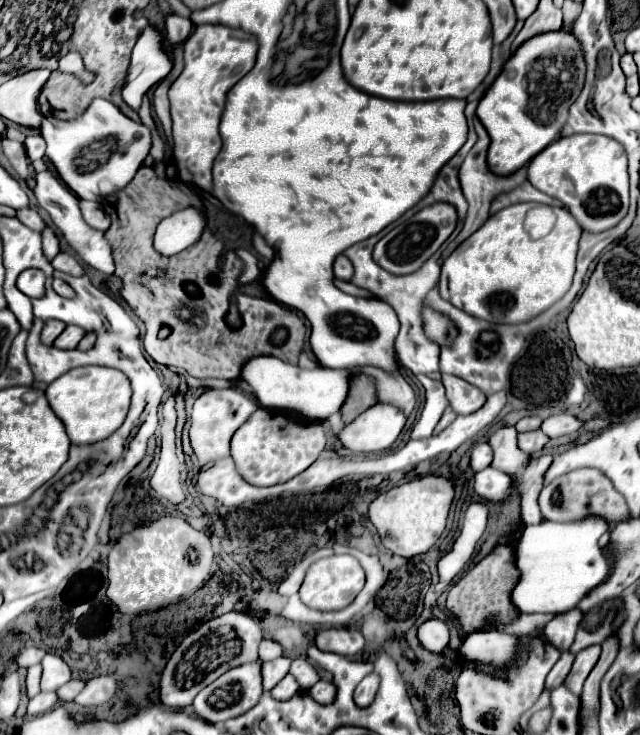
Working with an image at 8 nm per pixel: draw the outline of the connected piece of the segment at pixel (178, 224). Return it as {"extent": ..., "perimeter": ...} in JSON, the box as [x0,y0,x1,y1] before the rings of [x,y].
{"extent":[153,207,207,255],"perimeter":[[[187,207],[165,217],[155,231],[153,247],[161,255],[175,255],[197,243],[205,231],[207,219],[195,207]]]}

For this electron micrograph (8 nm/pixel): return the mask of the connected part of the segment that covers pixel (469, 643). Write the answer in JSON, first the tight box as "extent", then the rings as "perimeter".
{"extent":[459,631,519,665],"perimeter":[[[473,631],[465,637],[459,655],[465,661],[511,665],[511,659],[517,661],[517,651],[519,651],[517,637],[503,635],[497,631]]]}

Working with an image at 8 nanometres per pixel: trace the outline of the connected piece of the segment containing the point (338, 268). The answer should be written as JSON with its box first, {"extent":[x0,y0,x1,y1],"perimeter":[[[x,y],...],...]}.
{"extent":[333,255,353,281],"perimeter":[[[339,255],[335,259],[335,265],[333,265],[333,275],[337,279],[341,279],[341,281],[351,281],[351,277],[353,277],[353,265],[351,265],[351,261],[347,257]]]}

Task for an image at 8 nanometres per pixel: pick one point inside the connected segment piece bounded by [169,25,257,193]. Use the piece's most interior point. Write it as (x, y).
(216, 57)

